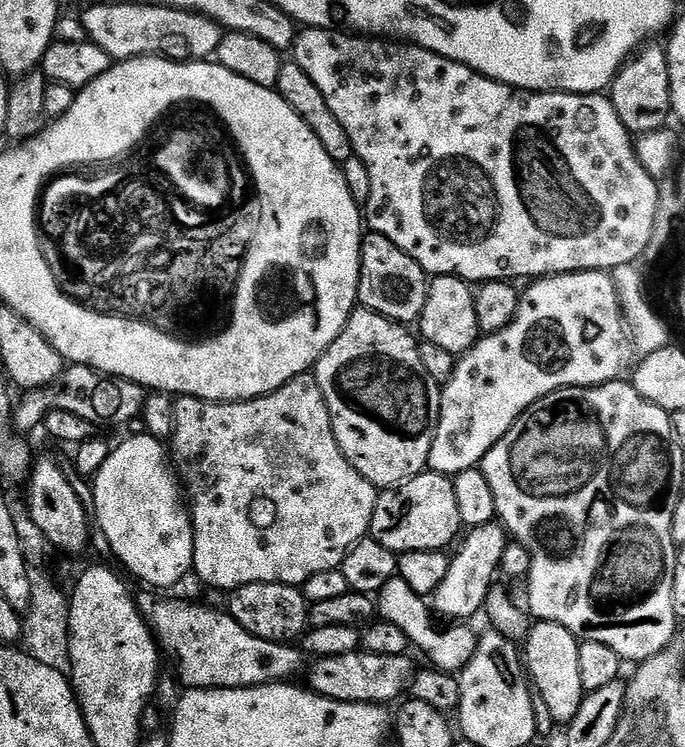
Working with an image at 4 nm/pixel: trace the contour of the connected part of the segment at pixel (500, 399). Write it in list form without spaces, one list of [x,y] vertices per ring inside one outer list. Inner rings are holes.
[[[604,270],[561,272],[529,284],[532,285],[528,293],[520,296],[515,320],[503,331],[477,339],[471,352],[465,352],[457,359],[451,380],[443,385],[440,421],[428,459],[431,471],[454,478],[460,472],[477,467],[523,412],[529,411],[551,392],[563,388],[595,388],[598,384],[611,384],[619,377],[616,375],[624,360],[626,322],[620,311],[613,277]]]

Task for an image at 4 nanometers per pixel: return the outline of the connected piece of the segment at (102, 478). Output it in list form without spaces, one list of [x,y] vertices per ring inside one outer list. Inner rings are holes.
[[[129,435],[125,439],[117,448],[113,447],[109,451],[106,462],[94,478],[93,484],[96,485],[92,488],[92,504],[96,507],[96,524],[100,527],[109,550],[120,559],[121,566],[130,575],[137,576],[142,583],[149,584],[152,588],[172,588],[187,572],[193,571],[192,518],[182,499],[182,492],[170,467],[165,447],[149,435]]]

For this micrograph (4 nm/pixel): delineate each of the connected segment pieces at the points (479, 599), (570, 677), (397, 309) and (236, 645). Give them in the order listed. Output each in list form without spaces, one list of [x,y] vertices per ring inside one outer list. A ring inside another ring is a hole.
[[[493,522],[484,528],[473,528],[463,537],[464,545],[457,556],[451,557],[446,578],[442,578],[442,586],[433,592],[430,604],[437,612],[449,616],[452,622],[471,621],[472,615],[479,613],[486,602],[487,592],[497,579],[504,563],[504,551],[510,542],[510,537],[503,524]],[[488,532],[488,540],[492,544],[484,544],[484,534]]]
[[[536,622],[531,625],[524,645],[526,646],[524,650],[522,648],[522,660],[526,665],[526,676],[539,703],[542,708],[544,703],[544,708],[554,723],[561,726],[571,724],[586,695],[582,686],[582,676],[578,674],[580,644],[576,637],[572,636],[565,627],[557,624]]]
[[[369,231],[361,239],[360,281],[358,282],[359,307],[369,308],[372,312],[382,314],[387,320],[395,320],[397,324],[415,325],[424,309],[424,303],[428,297],[429,283],[429,273],[424,272],[422,266],[418,266],[418,262],[414,262],[414,258],[410,258],[410,254],[398,250],[398,246],[394,246],[394,242],[390,242],[390,238],[386,238],[377,232]]]
[[[160,602],[146,618],[163,655],[165,652],[176,660],[180,680],[188,690],[266,686],[294,673],[304,661],[297,647],[258,639],[243,630],[228,613],[219,615],[198,604]]]

